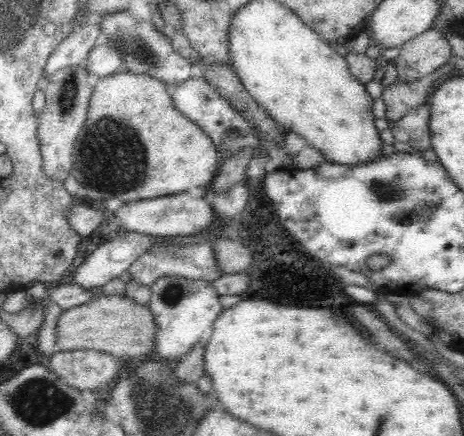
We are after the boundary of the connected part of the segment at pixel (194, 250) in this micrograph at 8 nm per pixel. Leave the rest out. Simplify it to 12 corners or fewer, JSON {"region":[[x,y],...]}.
{"region":[[212,243],[154,245],[127,276],[151,290],[160,277],[216,280]]}

